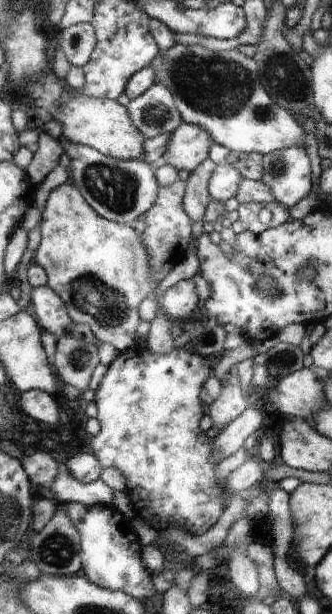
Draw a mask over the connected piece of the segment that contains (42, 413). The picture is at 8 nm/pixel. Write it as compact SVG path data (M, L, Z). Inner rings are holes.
M40 390L21 393L20 409L39 422L56 425L59 422L60 406L58 397Z

